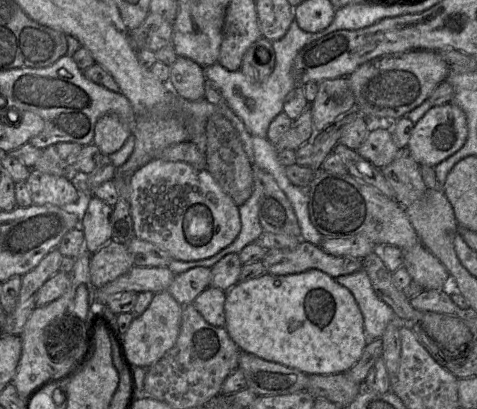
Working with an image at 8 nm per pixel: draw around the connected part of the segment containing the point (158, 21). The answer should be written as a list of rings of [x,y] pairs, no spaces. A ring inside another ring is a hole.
[[[149,13],[140,26],[129,30],[129,41],[137,51],[147,49],[155,52],[172,43],[172,32],[172,22]]]

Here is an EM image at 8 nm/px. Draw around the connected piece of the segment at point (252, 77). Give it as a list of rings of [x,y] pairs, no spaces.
[[[261,37],[246,50],[239,70],[249,82],[260,84],[272,73],[274,65],[272,41]]]

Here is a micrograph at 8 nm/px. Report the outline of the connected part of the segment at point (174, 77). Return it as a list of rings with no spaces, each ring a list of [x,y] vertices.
[[[177,56],[169,66],[169,85],[182,98],[198,101],[204,95],[203,68],[189,58]]]

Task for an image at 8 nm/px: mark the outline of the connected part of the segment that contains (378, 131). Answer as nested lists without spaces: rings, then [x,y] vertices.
[[[379,127],[369,131],[366,139],[356,150],[375,167],[389,165],[397,156],[399,147],[395,143],[389,127]]]

